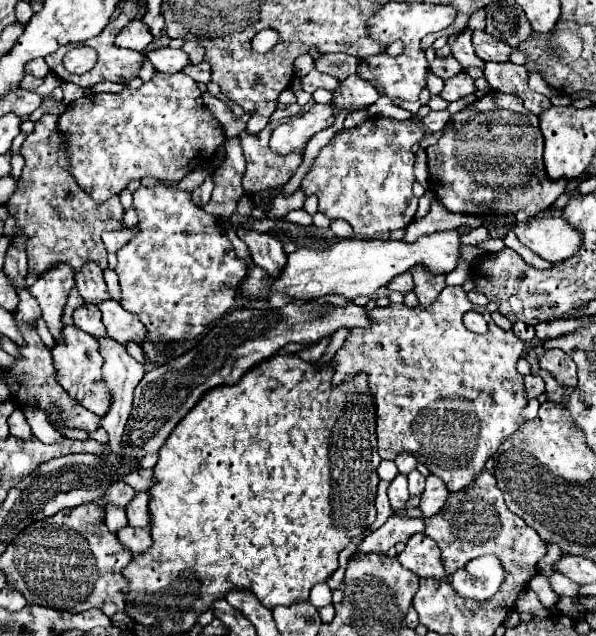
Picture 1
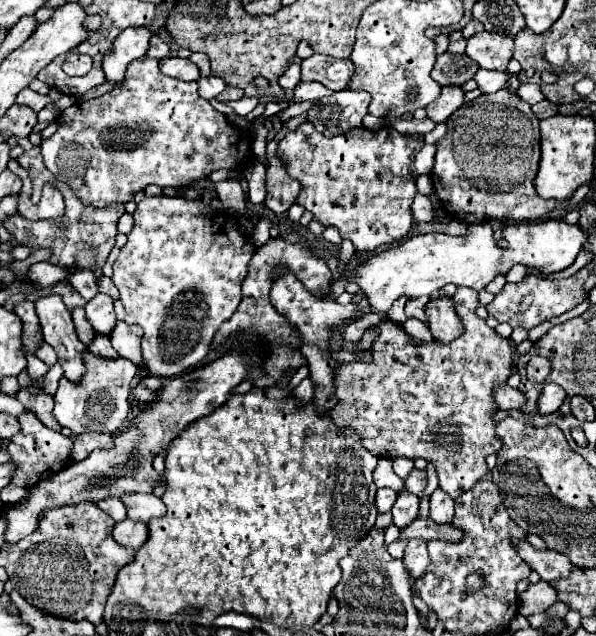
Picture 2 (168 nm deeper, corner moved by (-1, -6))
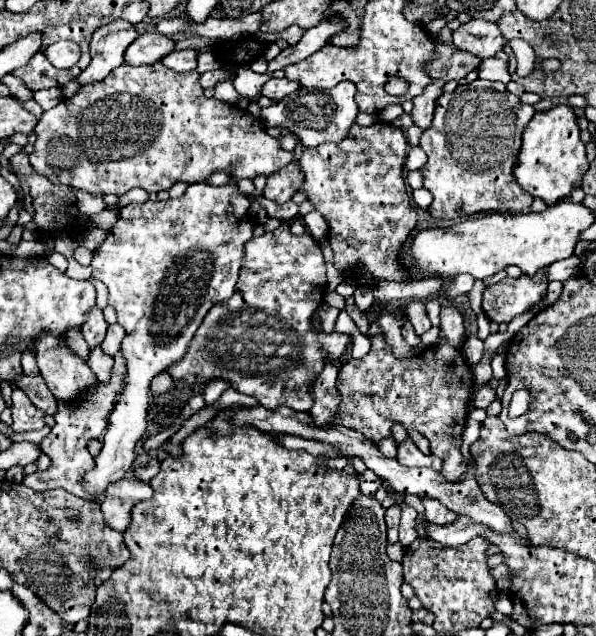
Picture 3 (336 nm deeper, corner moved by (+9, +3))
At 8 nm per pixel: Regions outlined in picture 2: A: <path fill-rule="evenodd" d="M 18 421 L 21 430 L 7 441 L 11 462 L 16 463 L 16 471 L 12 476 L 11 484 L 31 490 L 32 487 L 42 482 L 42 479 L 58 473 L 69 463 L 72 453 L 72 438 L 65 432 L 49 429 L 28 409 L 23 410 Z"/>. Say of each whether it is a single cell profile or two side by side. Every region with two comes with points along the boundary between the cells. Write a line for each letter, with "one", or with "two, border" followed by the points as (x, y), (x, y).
A: one

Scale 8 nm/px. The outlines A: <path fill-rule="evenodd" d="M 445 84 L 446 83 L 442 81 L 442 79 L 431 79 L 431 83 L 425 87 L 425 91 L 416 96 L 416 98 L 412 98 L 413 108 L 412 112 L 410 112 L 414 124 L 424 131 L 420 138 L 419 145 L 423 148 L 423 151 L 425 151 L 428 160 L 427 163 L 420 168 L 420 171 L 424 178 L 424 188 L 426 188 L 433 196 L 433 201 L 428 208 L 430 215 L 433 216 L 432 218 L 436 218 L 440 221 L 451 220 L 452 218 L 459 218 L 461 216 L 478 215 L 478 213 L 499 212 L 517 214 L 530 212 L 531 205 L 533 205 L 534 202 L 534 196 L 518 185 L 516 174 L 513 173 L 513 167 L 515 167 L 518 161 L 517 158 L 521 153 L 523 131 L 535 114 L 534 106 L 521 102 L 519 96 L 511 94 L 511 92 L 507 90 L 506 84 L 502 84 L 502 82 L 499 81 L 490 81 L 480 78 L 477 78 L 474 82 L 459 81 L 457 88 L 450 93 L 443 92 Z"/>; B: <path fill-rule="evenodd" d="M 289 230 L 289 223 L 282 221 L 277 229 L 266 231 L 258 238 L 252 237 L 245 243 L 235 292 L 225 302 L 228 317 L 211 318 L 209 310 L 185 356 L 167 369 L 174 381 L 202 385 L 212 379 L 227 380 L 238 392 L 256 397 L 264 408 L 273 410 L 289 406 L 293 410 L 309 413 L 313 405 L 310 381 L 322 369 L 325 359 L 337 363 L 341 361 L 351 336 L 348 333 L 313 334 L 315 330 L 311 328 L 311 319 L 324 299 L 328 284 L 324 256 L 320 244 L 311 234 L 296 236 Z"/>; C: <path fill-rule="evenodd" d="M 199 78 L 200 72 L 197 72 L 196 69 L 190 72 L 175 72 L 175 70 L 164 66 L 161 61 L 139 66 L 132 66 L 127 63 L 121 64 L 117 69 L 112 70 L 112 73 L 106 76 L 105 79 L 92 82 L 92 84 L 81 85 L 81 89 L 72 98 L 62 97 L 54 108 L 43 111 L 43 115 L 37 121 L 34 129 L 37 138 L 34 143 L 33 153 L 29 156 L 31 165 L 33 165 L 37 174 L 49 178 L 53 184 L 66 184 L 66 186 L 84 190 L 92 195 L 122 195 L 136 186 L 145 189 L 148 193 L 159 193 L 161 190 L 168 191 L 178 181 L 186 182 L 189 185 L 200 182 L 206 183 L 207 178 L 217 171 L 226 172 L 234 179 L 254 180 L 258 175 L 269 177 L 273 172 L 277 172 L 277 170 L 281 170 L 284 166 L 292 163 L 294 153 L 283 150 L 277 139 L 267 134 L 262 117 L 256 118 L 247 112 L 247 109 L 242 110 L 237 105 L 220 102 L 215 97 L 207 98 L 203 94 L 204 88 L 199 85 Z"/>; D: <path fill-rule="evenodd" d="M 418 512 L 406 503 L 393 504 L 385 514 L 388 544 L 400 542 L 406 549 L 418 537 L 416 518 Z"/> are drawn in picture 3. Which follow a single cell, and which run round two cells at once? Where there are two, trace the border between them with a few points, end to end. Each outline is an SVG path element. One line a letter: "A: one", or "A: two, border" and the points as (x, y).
A: two, border (444, 93), (435, 103), (430, 126), (423, 130)
B: one
C: one
D: two, border (400, 505), (401, 510), (397, 531), (398, 540)

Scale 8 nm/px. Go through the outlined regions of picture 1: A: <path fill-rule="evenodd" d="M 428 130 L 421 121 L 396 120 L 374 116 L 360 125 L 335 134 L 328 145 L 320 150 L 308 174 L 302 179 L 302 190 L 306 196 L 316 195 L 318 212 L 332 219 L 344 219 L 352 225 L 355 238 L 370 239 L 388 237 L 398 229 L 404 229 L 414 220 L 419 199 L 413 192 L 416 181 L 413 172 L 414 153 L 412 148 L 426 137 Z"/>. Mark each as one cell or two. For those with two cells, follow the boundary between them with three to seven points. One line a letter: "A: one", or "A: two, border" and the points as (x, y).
A: one

